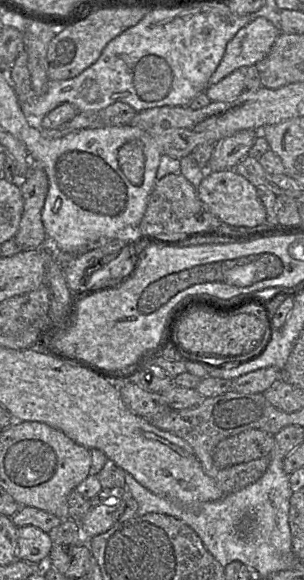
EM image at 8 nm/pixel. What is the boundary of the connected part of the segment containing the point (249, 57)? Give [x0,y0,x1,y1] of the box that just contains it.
[209,17,280,86]

